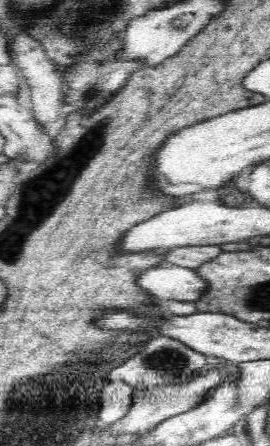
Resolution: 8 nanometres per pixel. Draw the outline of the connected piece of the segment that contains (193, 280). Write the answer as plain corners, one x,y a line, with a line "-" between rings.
167,264
144,271
137,283
156,300
194,303
208,290
208,281
194,269

